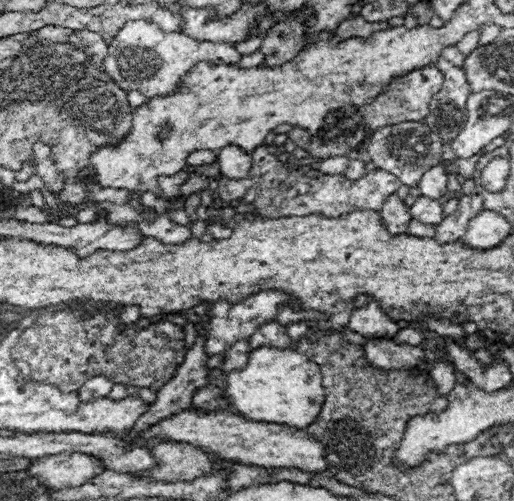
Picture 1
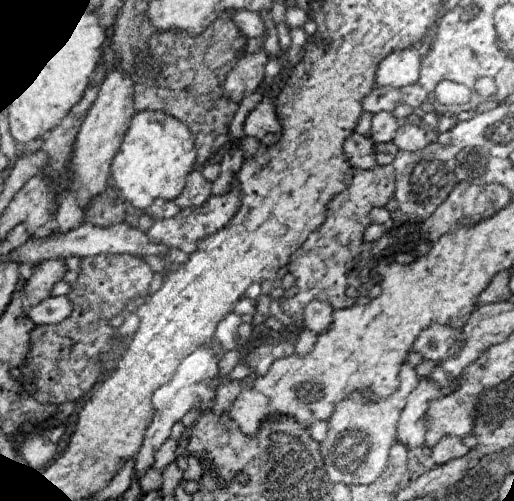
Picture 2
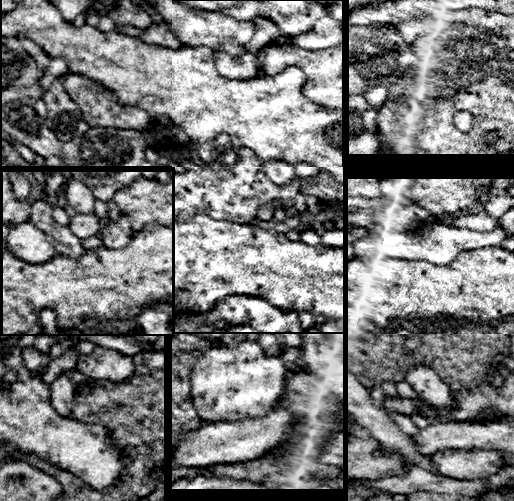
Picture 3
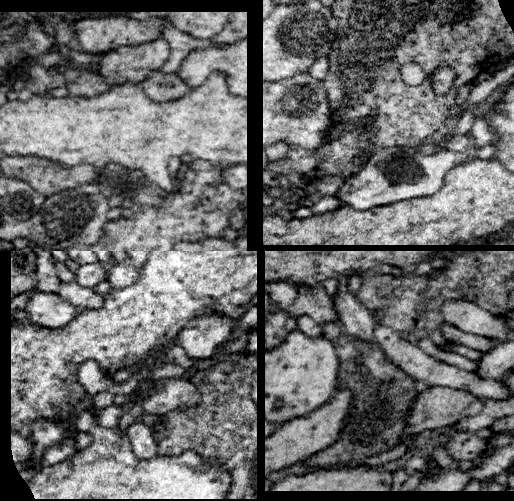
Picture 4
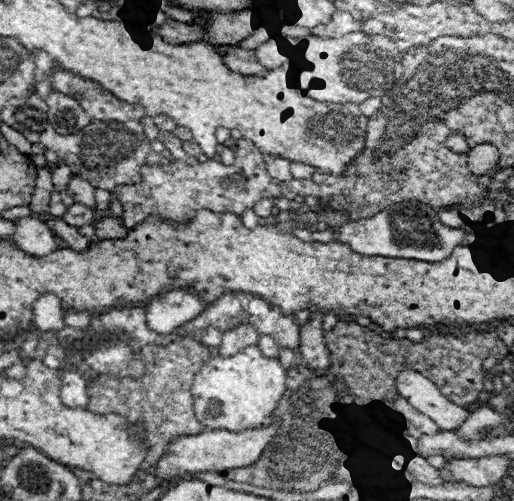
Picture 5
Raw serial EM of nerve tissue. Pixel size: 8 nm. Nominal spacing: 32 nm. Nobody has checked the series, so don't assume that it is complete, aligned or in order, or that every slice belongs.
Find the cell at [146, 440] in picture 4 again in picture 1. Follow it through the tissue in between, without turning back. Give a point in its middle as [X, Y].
[442, 373]

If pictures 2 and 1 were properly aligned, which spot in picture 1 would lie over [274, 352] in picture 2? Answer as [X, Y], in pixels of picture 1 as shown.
[180, 181]

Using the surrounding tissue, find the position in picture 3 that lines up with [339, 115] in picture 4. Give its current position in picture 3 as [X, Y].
[379, 149]

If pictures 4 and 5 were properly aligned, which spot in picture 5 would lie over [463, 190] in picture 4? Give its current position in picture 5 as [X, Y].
[465, 268]

